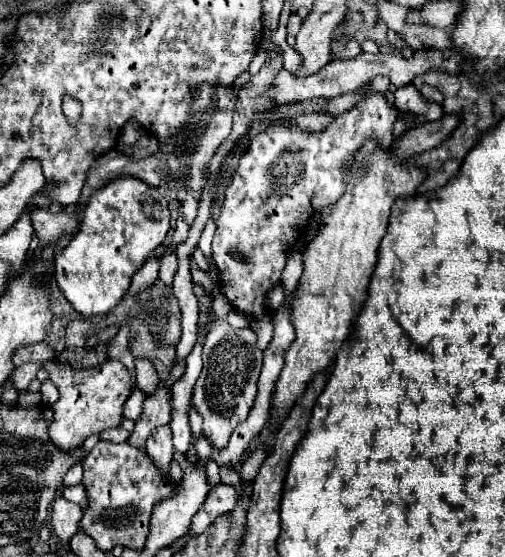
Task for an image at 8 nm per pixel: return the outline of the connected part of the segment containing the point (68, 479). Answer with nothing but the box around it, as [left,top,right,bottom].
[62,462,83,487]

